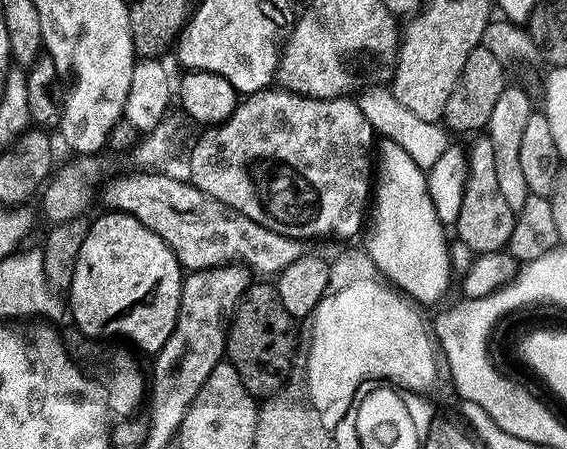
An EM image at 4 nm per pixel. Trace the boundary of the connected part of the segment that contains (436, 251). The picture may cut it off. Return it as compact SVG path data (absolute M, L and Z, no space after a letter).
M381 138L376 151L381 161L374 173L364 249L395 288L417 304L430 305L445 295L454 275L445 224L435 211L425 170L391 139Z

